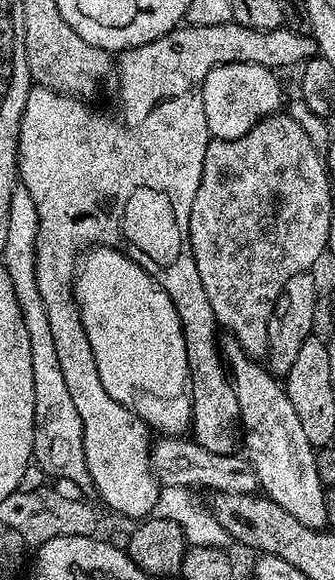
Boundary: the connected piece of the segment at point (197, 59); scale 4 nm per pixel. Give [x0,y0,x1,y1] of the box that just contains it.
[17,22,317,522]

